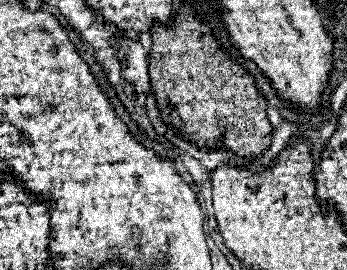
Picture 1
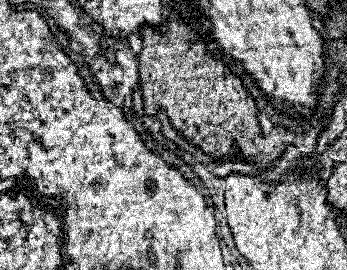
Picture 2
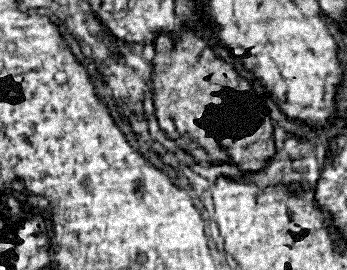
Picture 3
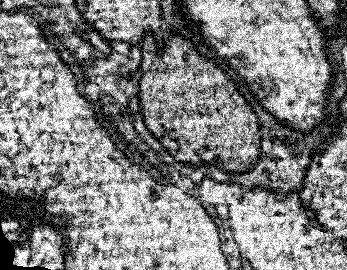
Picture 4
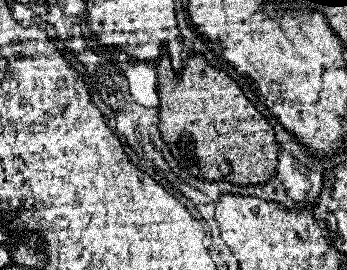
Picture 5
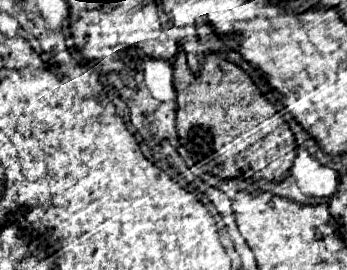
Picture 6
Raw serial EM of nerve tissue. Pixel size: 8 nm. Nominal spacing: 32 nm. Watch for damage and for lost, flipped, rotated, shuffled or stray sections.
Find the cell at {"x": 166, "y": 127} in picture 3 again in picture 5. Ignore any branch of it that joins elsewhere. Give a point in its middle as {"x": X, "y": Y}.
{"x": 215, "y": 133}

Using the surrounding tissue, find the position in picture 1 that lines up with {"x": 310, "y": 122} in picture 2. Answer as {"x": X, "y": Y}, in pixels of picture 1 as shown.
{"x": 322, "y": 124}

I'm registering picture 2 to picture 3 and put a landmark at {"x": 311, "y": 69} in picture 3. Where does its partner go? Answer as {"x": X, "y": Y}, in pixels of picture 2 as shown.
{"x": 299, "y": 67}

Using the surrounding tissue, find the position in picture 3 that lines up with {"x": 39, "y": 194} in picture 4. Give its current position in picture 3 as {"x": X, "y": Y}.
{"x": 25, "y": 190}

